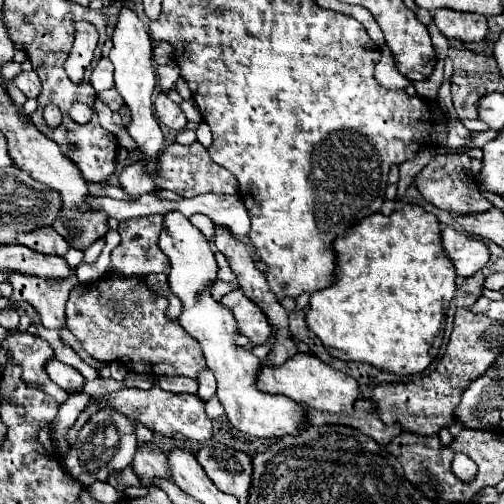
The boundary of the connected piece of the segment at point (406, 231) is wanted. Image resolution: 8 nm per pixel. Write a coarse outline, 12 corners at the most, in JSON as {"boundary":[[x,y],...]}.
{"boundary":[[419,205],[335,239],[309,329],[333,357],[429,367],[481,239]]}

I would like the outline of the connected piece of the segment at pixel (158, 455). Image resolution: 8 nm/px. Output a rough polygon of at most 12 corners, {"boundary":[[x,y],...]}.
{"boundary":[[155,443],[137,447],[133,469],[145,487],[173,479]]}

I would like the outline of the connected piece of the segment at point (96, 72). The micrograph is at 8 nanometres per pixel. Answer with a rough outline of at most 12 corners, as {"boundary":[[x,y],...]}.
{"boundary":[[101,57],[91,73],[97,93],[113,87],[113,65]]}

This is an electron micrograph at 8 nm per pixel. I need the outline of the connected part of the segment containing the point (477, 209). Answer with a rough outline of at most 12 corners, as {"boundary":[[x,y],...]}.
{"boundary":[[467,153],[437,155],[415,177],[435,207],[471,215],[493,207]]}

